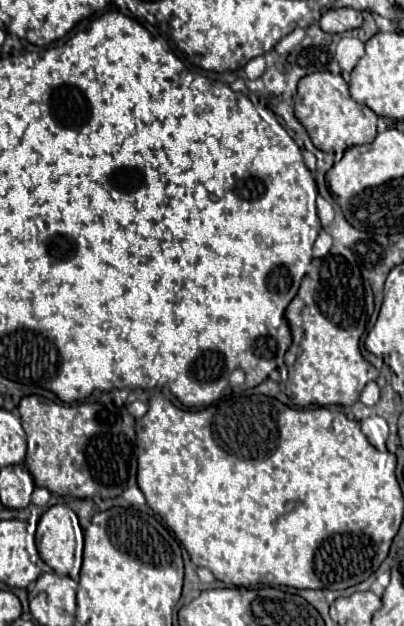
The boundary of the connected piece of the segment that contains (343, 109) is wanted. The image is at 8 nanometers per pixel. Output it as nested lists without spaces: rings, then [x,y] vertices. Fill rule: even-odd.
[[[329,71],[311,73],[299,81],[295,117],[307,129],[313,145],[325,153],[337,155],[337,159],[355,145],[371,143],[377,135],[377,115],[369,107],[353,101],[345,79]]]

